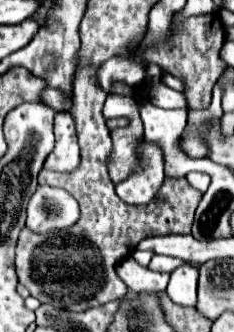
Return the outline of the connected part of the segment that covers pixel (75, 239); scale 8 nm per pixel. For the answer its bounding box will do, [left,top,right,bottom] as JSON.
[17,67,203,313]

